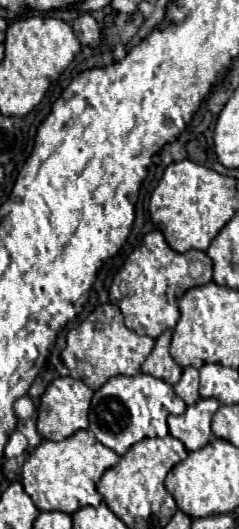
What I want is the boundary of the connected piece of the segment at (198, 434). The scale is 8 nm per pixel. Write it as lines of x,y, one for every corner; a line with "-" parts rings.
198,399
182,415
168,417
170,435
180,439
188,451
202,449
210,439
210,421
220,403
216,399

